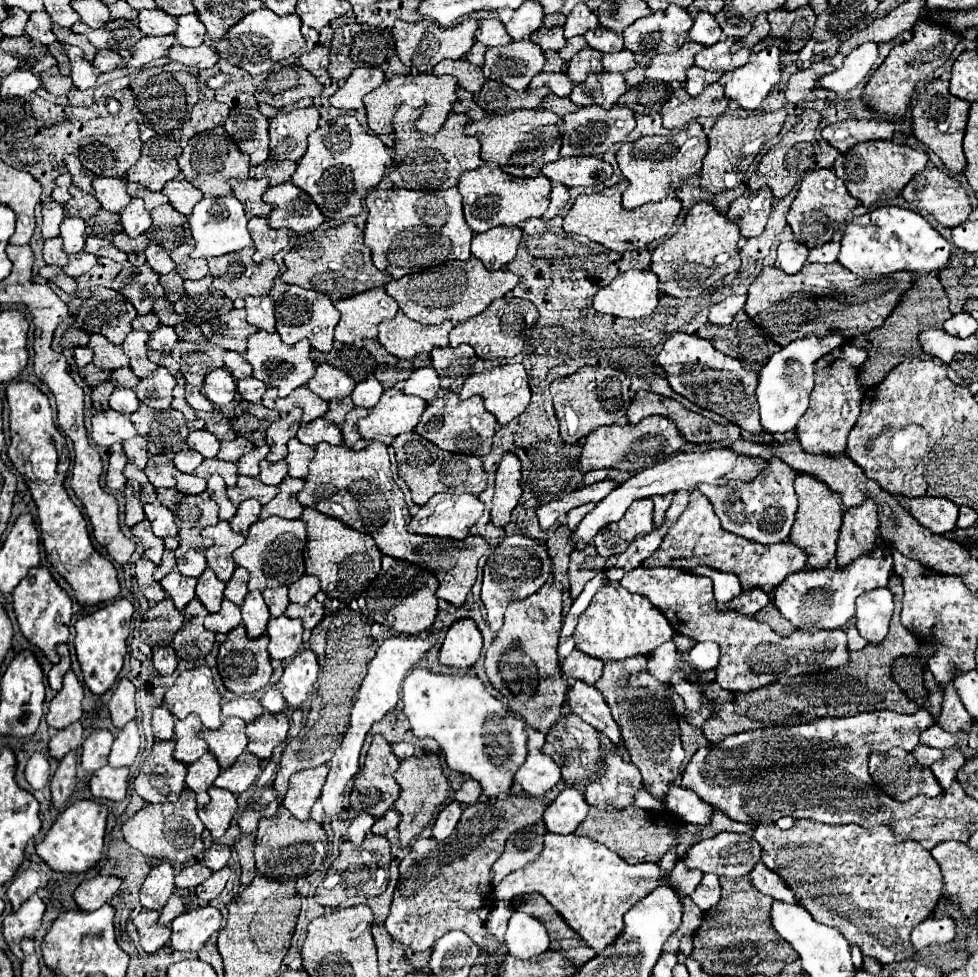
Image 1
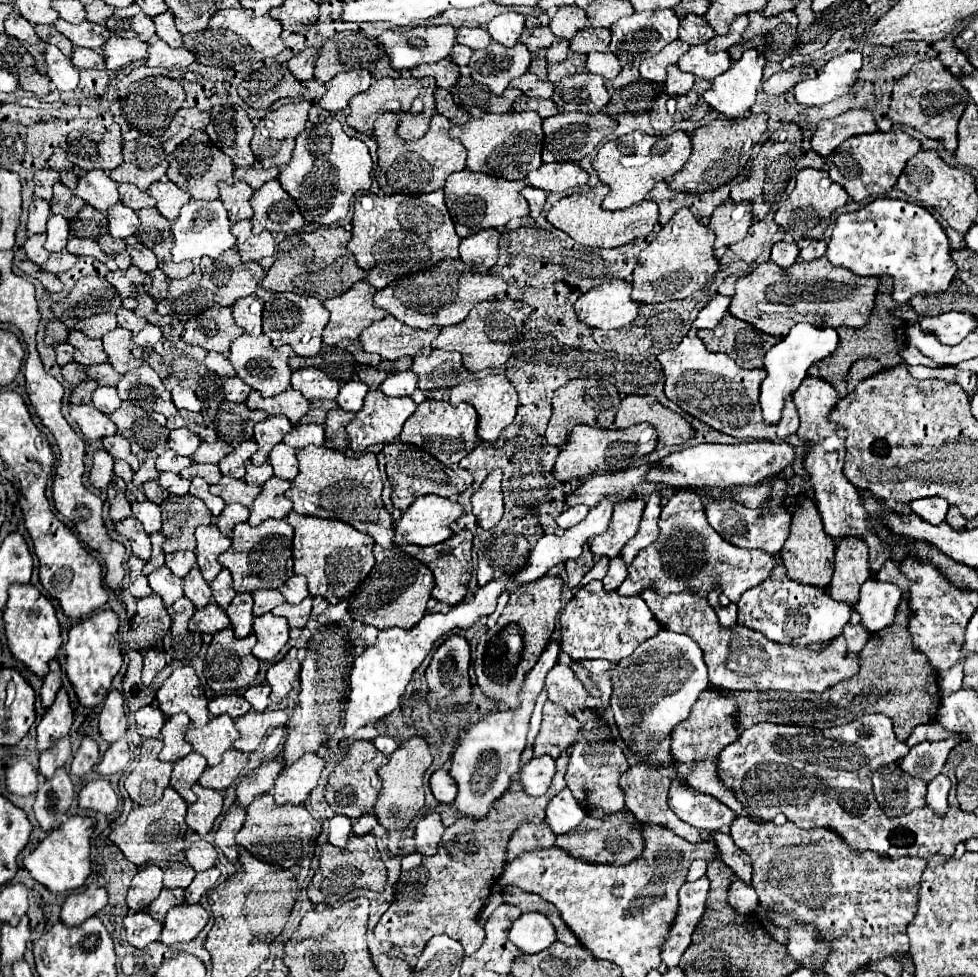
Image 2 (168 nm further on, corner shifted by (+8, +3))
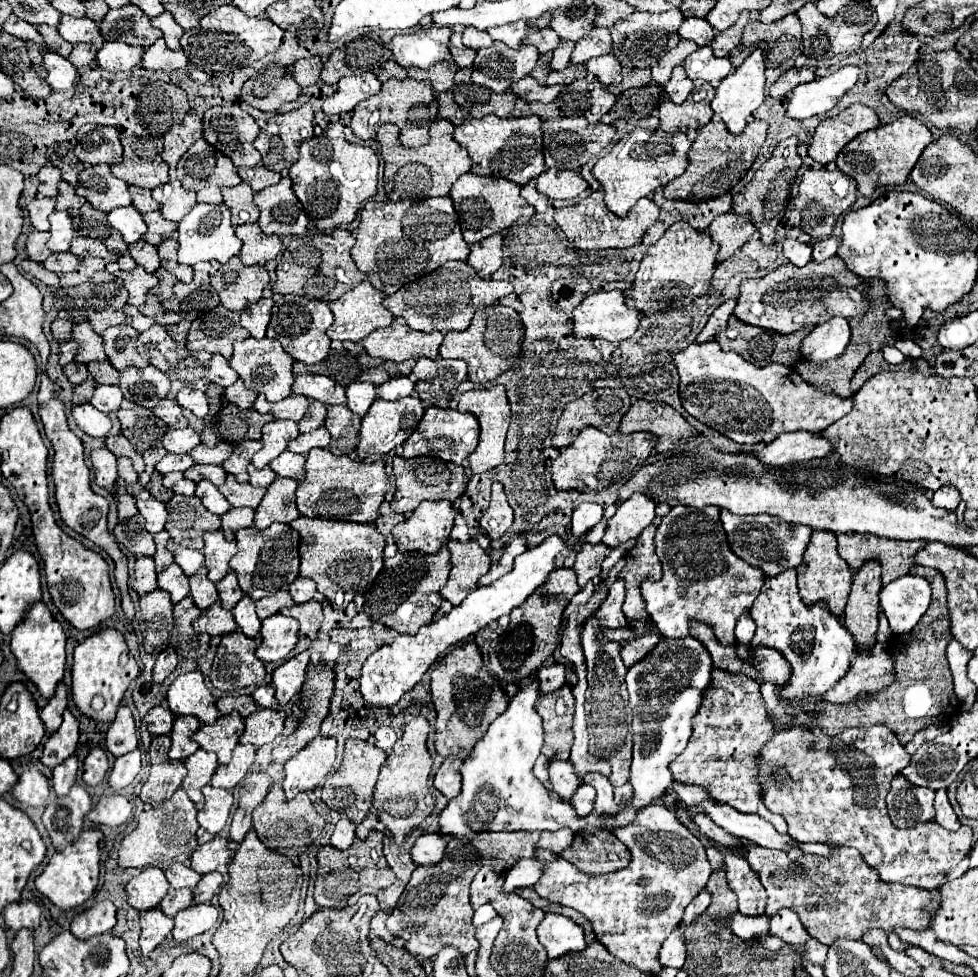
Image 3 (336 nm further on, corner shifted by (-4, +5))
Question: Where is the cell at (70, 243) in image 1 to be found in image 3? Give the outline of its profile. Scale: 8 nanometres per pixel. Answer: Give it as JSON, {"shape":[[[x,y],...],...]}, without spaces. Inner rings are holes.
{"shape":[[[54,211],[50,217],[50,239],[48,239],[48,247],[52,251],[64,253],[70,249],[70,241],[74,239],[74,227],[72,227],[72,219],[68,213],[64,211]]]}

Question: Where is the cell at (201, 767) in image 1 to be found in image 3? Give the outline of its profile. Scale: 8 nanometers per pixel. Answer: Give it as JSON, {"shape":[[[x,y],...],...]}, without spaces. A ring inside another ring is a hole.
{"shape":[[[198,749],[194,755],[190,755],[184,761],[188,775],[184,777],[184,791],[190,795],[190,799],[200,807],[204,803],[204,795],[202,795],[202,787],[210,783],[210,777],[214,775],[216,767],[218,767],[218,759],[214,753],[208,753],[204,749]]]}

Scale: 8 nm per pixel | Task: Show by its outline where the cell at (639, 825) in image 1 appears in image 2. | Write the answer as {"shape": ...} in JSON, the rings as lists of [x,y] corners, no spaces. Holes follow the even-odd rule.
{"shape":[[[620,811],[614,813],[612,817],[600,821],[594,817],[584,817],[582,823],[564,835],[556,837],[556,847],[568,851],[568,855],[576,857],[576,859],[584,859],[588,863],[606,863],[606,865],[626,865],[632,859],[636,859],[642,851],[644,851],[644,841],[640,837],[640,829],[632,827],[630,821],[634,819],[632,813]]]}

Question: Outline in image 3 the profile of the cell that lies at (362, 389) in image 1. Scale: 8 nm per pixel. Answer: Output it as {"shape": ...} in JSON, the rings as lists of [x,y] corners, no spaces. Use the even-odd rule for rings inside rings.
{"shape":[[[356,381],[352,383],[348,389],[346,389],[346,403],[348,407],[352,409],[352,413],[364,417],[366,411],[370,409],[372,401],[376,399],[376,387],[372,383],[362,383],[362,381]]]}

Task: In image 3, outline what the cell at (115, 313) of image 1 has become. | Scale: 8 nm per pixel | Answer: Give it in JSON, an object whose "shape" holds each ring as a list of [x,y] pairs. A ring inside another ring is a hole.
{"shape":[[[108,271],[94,273],[92,281],[86,281],[84,285],[78,285],[78,287],[60,287],[56,291],[56,299],[54,299],[56,309],[66,311],[74,323],[90,321],[92,329],[98,335],[102,335],[102,331],[108,329],[108,327],[112,327],[112,325],[124,323],[124,311],[122,311],[122,307],[126,303],[128,303],[128,291],[126,291],[126,287],[122,285],[120,277],[116,277],[116,275],[108,273]]]}

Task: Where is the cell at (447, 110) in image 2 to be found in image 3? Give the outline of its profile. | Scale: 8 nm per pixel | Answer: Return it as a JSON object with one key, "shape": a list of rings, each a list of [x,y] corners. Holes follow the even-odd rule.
{"shape":[[[446,91],[446,93],[438,95],[438,115],[444,117],[444,119],[450,119],[454,125],[460,125],[466,119],[460,113],[460,107],[456,105],[452,91]]]}

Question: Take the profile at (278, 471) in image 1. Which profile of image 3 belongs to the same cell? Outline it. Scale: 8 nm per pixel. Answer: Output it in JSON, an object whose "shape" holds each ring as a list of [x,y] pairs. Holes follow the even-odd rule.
{"shape":[[[252,463],[248,465],[248,473],[250,473],[250,483],[252,483],[254,487],[268,487],[268,485],[276,479],[276,473],[272,473],[270,467],[256,469]]]}

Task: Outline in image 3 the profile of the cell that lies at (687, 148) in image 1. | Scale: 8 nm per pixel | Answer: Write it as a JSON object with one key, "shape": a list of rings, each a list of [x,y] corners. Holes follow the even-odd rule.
{"shape":[[[634,129],[626,137],[622,137],[610,153],[606,153],[592,167],[592,175],[600,181],[606,191],[604,203],[618,217],[626,217],[626,213],[636,205],[638,199],[648,197],[658,187],[668,185],[668,181],[676,179],[688,167],[688,151],[692,149],[692,141],[686,133],[654,133],[650,129]]]}

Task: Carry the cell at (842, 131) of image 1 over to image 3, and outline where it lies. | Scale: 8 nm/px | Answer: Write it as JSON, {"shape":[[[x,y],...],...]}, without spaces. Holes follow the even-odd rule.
{"shape":[[[850,105],[840,115],[832,119],[824,119],[818,127],[814,137],[808,145],[808,155],[820,163],[826,165],[836,159],[836,155],[842,151],[842,147],[852,141],[856,135],[880,127],[880,119],[874,109],[866,105]]]}

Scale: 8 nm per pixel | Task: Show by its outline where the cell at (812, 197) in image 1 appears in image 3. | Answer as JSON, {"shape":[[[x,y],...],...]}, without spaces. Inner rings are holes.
{"shape":[[[808,169],[802,175],[802,183],[800,183],[800,191],[794,199],[794,209],[790,213],[788,223],[792,227],[800,227],[804,233],[808,233],[814,239],[824,239],[832,233],[836,219],[846,213],[852,203],[856,201],[856,183],[852,181],[852,177],[840,173],[838,169],[828,171],[828,169]]]}

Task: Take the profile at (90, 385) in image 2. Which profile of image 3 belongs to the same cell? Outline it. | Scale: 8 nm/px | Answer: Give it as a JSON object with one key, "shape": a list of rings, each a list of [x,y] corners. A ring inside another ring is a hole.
{"shape":[[[86,377],[80,385],[76,385],[74,387],[74,405],[82,405],[82,403],[88,403],[90,401],[90,397],[92,397],[92,393],[94,393],[94,389],[96,389],[96,383],[94,383],[94,379],[92,377]]]}

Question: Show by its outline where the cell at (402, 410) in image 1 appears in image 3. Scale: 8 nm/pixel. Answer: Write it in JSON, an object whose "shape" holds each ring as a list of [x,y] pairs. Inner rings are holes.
{"shape":[[[416,395],[404,397],[400,401],[376,399],[372,403],[372,407],[368,409],[368,413],[364,415],[364,419],[362,419],[360,441],[358,441],[358,447],[356,447],[358,457],[364,459],[364,457],[374,455],[374,453],[380,453],[380,455],[390,453],[392,449],[402,445],[416,431],[416,425],[420,423],[422,415],[424,415],[424,405],[422,405],[422,401]]]}

